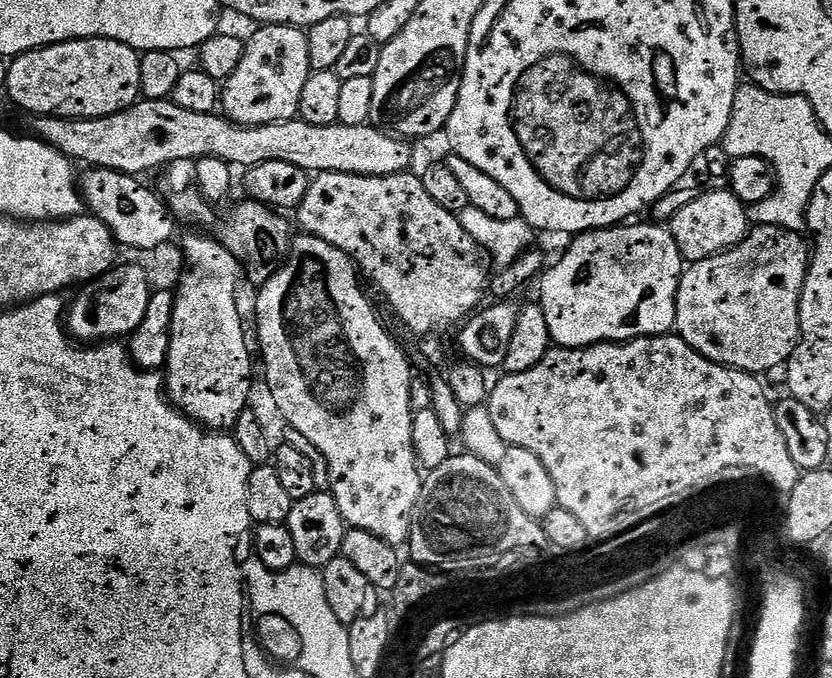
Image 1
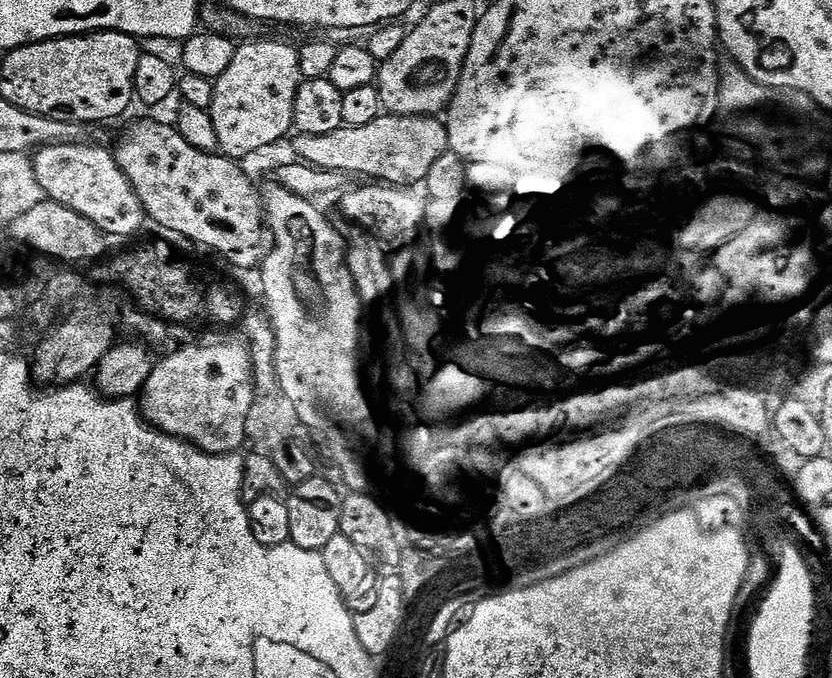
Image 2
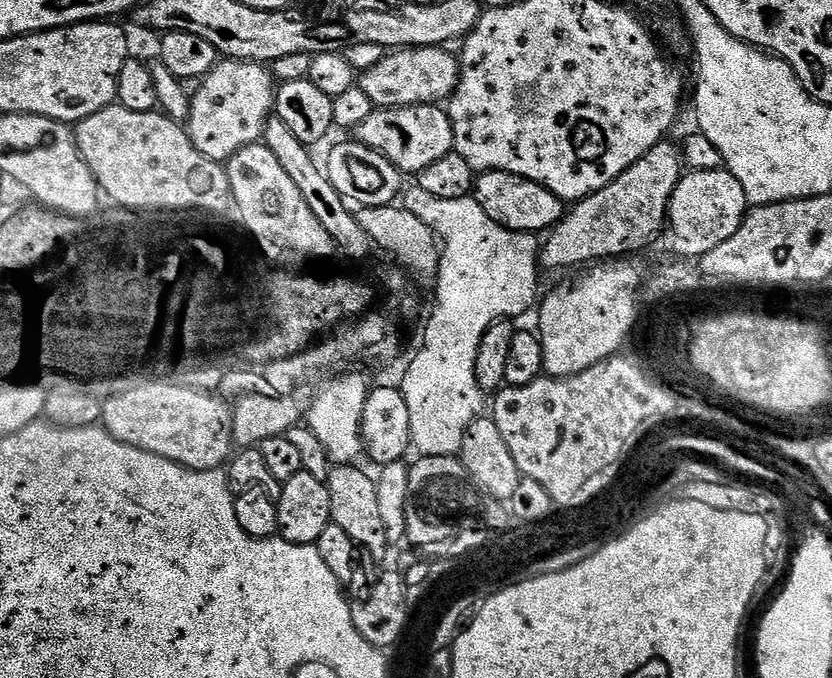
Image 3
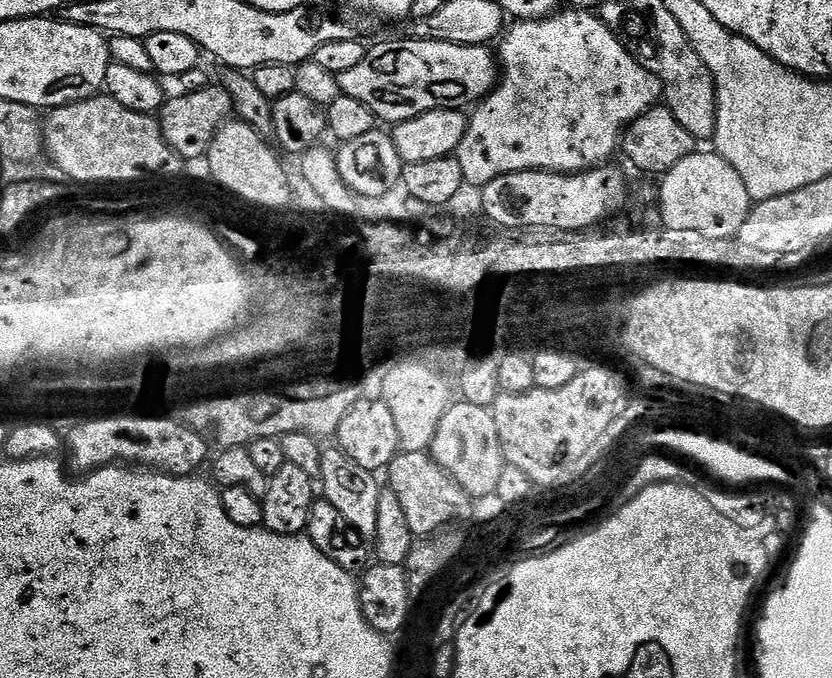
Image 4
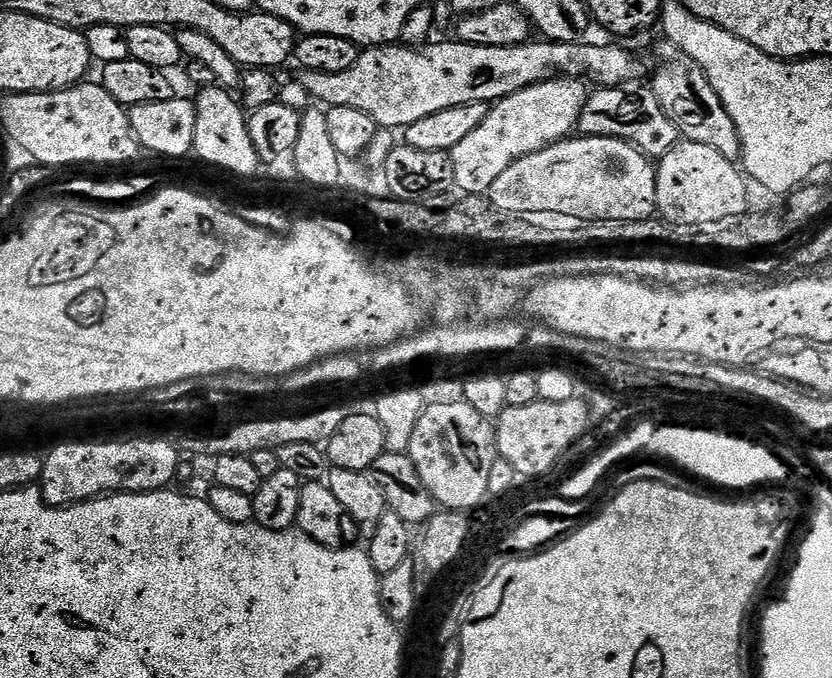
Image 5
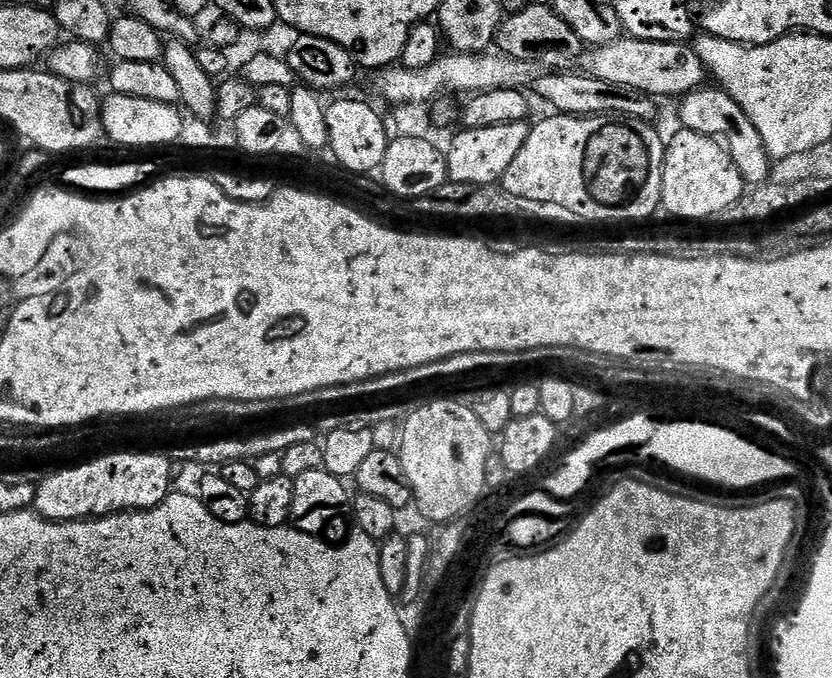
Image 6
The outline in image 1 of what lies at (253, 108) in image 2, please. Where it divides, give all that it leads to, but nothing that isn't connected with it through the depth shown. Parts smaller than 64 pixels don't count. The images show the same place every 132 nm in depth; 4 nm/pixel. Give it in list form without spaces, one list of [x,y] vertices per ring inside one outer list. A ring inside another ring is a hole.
[[[265,24],[255,29],[252,37],[247,37],[242,54],[242,62],[230,74],[228,80],[223,81],[220,93],[219,107],[223,115],[243,128],[266,126],[283,120],[295,120],[300,115],[299,102],[302,100],[302,90],[313,70],[310,66],[310,48],[308,33],[303,28],[296,28],[293,24]]]

